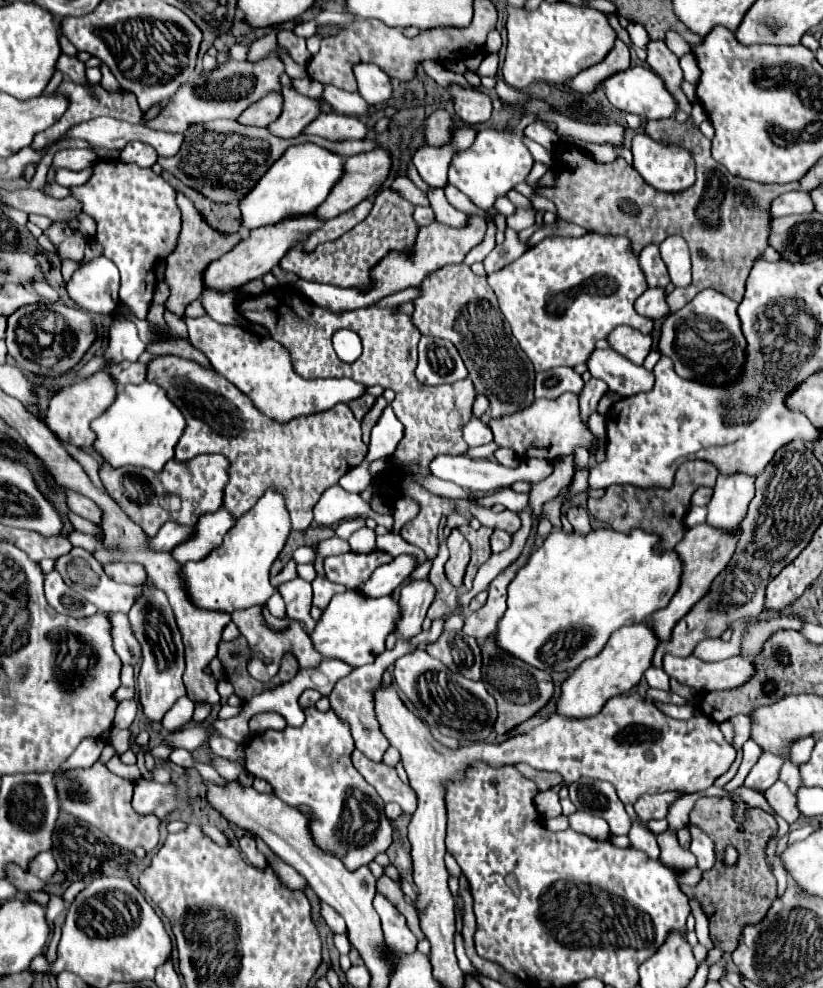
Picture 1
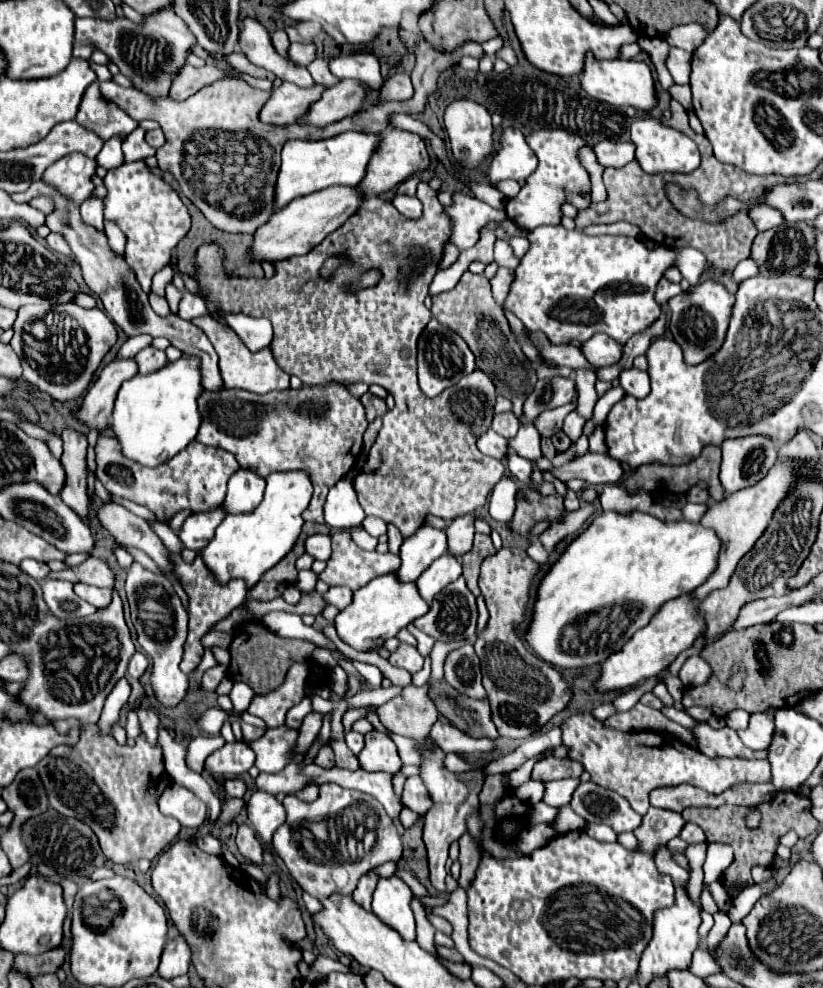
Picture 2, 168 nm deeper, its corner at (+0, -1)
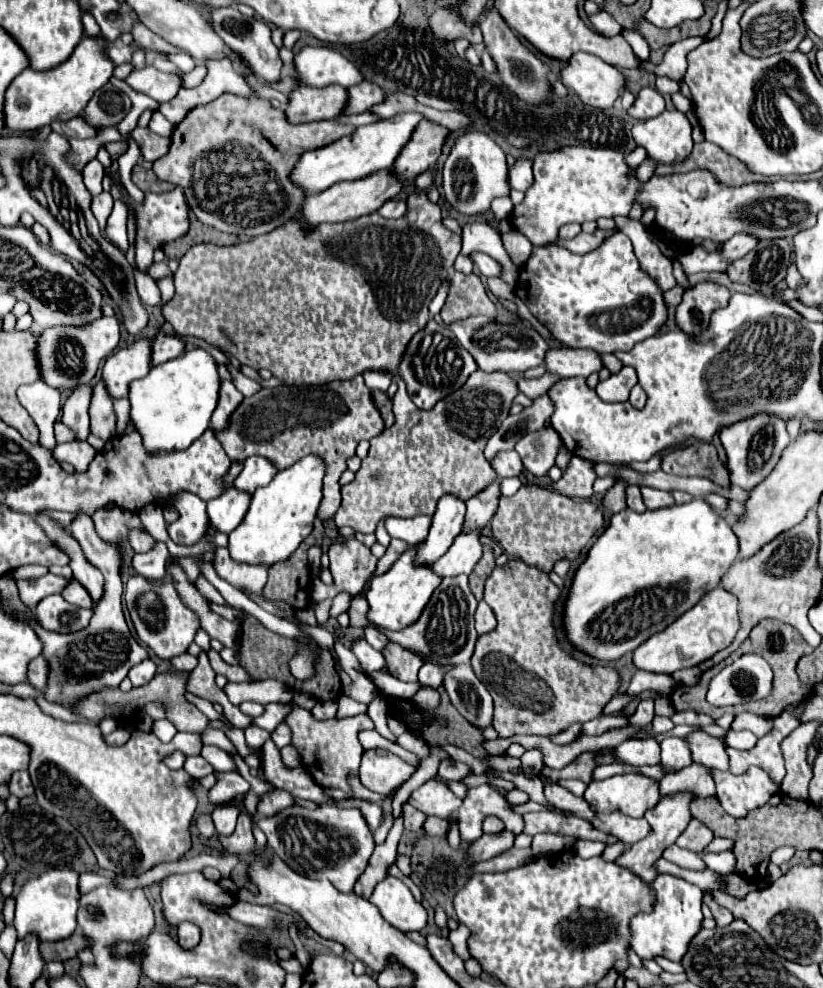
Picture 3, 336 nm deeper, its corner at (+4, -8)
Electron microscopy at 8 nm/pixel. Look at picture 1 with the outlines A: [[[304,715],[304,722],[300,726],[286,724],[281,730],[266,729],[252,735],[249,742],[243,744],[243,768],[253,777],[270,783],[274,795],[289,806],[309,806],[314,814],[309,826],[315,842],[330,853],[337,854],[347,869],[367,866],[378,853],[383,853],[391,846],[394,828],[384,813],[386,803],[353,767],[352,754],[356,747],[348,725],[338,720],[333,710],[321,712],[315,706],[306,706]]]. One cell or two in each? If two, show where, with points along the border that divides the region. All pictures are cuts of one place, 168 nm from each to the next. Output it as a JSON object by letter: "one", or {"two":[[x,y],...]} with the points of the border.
{"A":"one"}

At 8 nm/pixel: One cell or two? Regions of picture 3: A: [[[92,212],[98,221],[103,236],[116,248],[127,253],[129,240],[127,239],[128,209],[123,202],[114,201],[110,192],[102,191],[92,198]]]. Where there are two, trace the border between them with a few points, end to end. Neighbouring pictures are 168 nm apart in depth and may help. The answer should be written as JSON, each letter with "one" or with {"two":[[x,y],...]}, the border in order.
{"A":{"two":[[114,201],[108,216],[103,230]]}}

